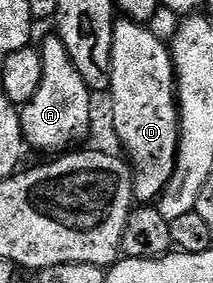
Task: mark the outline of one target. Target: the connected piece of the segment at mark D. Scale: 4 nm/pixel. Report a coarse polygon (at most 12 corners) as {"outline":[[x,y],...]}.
{"outline":[[113,24],[113,131],[134,200],[156,204],[177,164],[177,72],[167,43]]}

